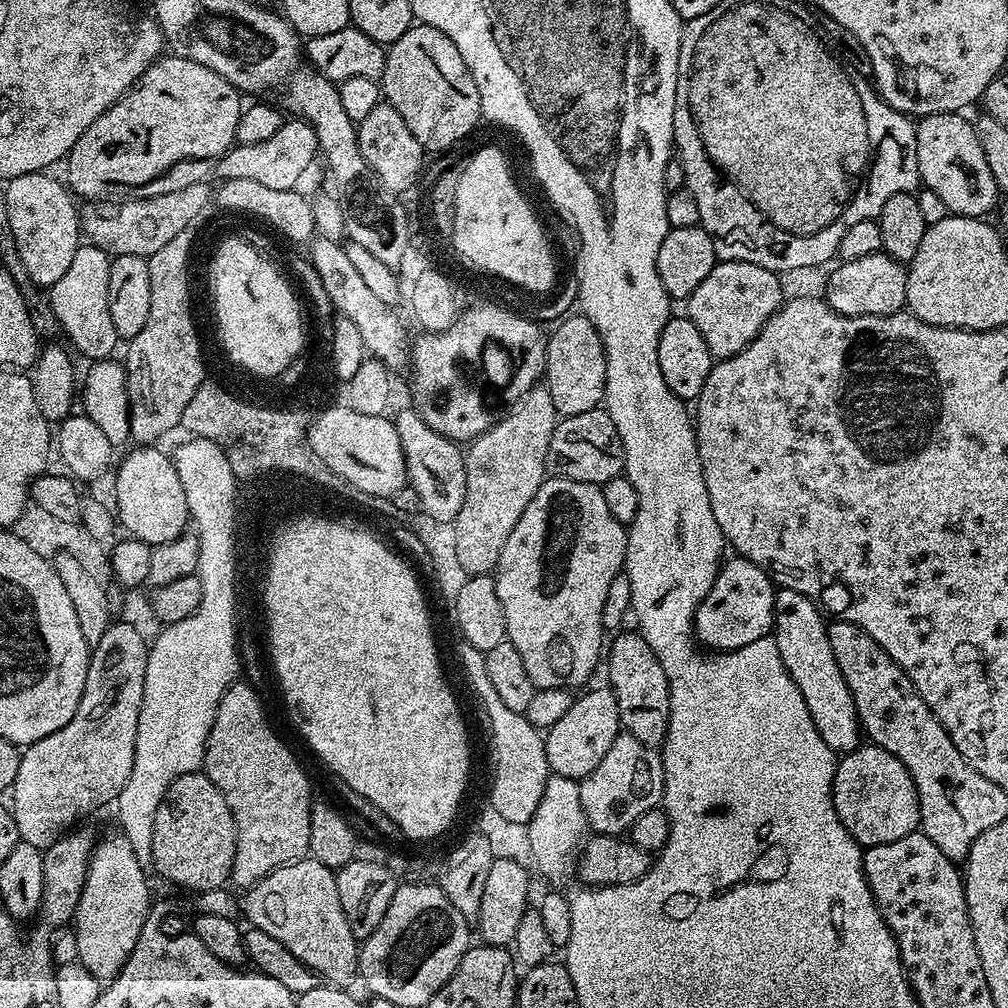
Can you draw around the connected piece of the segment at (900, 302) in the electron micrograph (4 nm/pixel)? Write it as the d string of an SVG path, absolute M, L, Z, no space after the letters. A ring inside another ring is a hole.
M883 251L870 254L866 258L856 258L854 262L837 263L837 268L828 276L828 285L822 291L823 299L840 316L889 316L901 311L907 305L906 282L908 274L903 263Z

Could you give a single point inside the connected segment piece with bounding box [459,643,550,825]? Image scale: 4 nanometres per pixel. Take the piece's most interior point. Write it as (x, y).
(519, 769)

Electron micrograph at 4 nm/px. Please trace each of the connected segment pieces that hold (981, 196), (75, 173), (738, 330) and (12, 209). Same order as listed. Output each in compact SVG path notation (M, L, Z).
M943 112L938 115L928 115L917 123L916 149L918 150L918 166L921 183L938 195L949 210L957 216L968 216L976 219L989 215L988 212L997 207L1000 191L993 175L990 174L986 162L985 151L982 150L980 134L975 125L963 117L961 113Z
M175 54L161 55L132 84L119 100L107 108L100 117L74 142L68 151L68 180L66 184L77 197L96 198L103 184L125 184L136 188L156 180L167 168L183 160L215 161L236 144L236 131L242 111L241 93L222 74L214 74L206 66Z
M721 260L702 278L698 290L686 301L687 319L694 322L698 334L712 351L713 357L736 356L756 337L782 303L780 296L781 277L762 266L737 260Z
M31 172L16 176L5 187L8 220L18 252L33 284L42 290L49 289L66 274L82 236L79 211L75 201L72 202L69 189L48 175L46 172Z

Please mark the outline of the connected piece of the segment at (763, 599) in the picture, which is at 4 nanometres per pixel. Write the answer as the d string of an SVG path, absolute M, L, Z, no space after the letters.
M725 559L721 563L710 590L696 611L694 636L708 650L733 652L735 648L765 639L774 628L777 589L773 577L754 562L735 559Z

